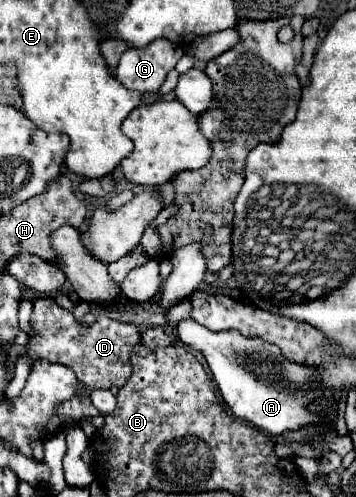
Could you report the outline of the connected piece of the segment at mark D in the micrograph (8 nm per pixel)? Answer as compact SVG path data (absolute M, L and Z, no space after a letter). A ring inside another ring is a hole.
M53 295L37 297L33 301L31 315L33 337L29 339L29 355L37 359L47 359L51 363L67 365L75 371L77 379L87 385L89 391L109 389L111 385L123 387L129 379L129 351L141 343L139 327L133 323L115 321L109 317L97 317L93 325L81 325L75 321L73 313L59 307Z

